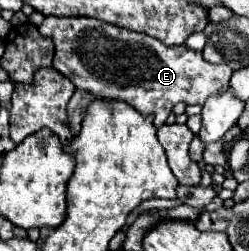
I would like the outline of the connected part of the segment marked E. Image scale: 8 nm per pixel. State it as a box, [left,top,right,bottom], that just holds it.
[39,17,233,127]

